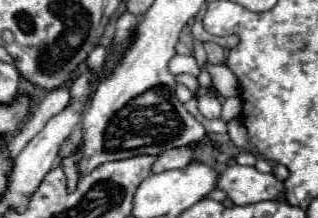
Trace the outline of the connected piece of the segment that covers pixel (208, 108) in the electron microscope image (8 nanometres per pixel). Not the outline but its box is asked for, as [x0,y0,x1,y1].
[199,93,219,119]

